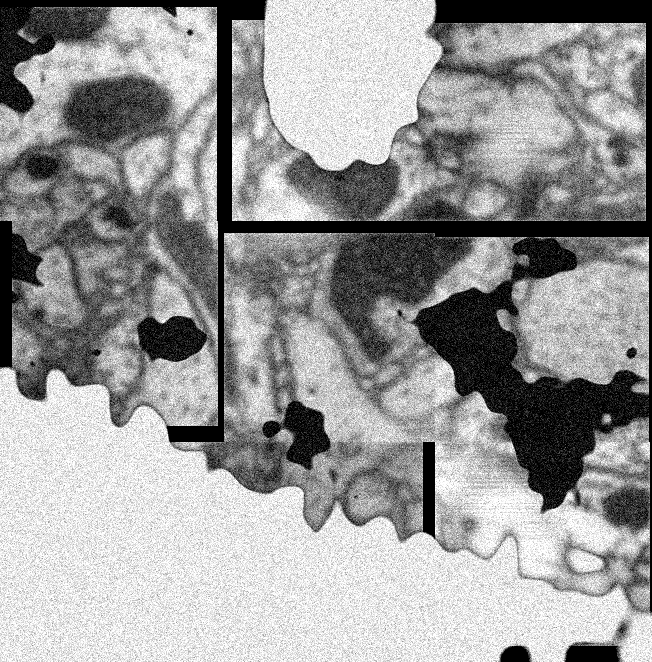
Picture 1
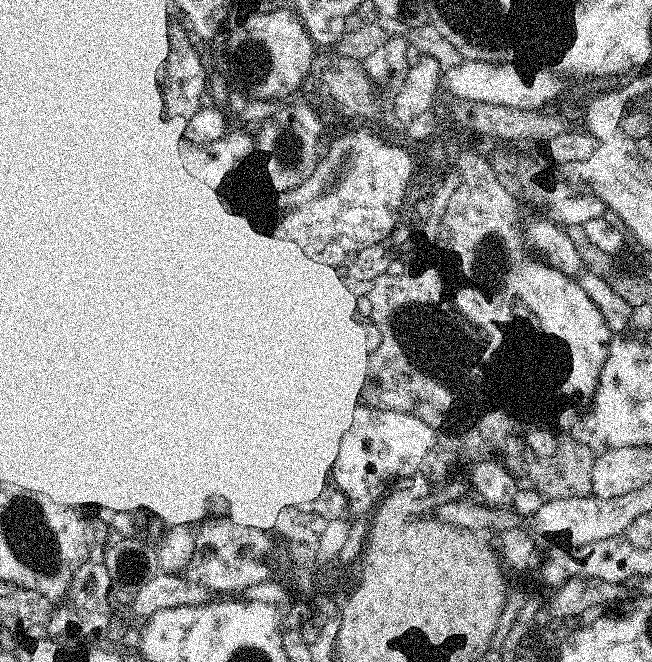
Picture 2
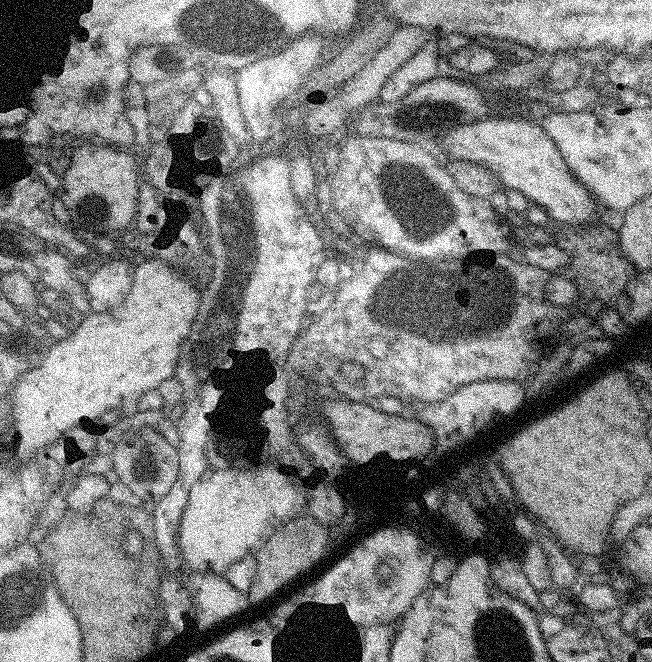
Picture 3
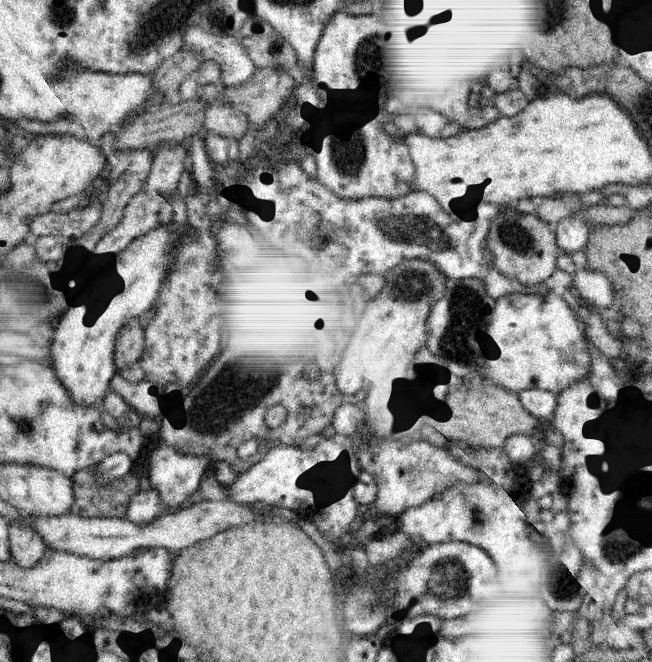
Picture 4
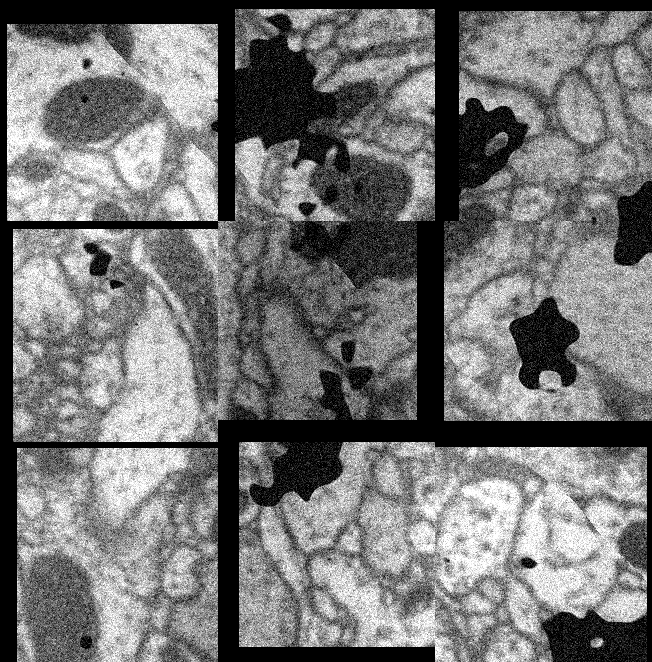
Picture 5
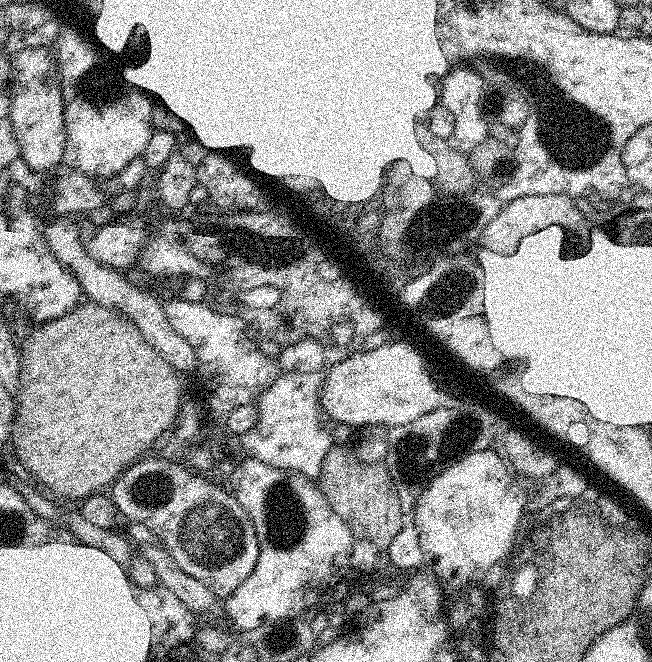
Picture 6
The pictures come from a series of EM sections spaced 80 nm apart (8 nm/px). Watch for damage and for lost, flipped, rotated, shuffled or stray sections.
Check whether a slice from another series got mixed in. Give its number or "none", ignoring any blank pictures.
none

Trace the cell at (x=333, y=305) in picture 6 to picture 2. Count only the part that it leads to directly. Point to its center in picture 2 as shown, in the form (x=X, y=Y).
(x=430, y=362)

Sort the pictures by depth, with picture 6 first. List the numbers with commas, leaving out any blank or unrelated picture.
6, 4, 2, 3, 5, 1

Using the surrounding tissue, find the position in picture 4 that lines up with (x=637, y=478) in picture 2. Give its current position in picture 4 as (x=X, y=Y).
(x=30, y=500)

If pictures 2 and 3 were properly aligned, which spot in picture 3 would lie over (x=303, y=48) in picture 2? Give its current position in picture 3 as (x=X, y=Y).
(x=122, y=168)

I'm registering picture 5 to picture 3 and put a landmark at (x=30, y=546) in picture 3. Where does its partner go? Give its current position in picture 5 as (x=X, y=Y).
(x=153, y=643)

